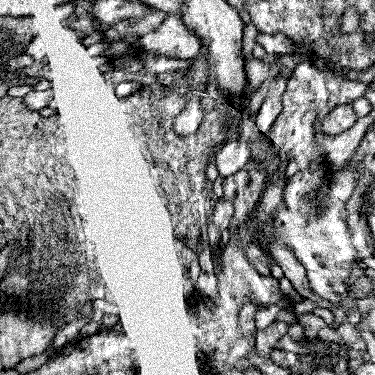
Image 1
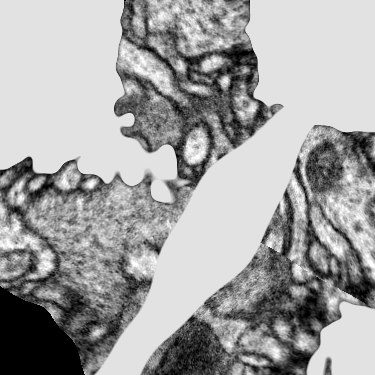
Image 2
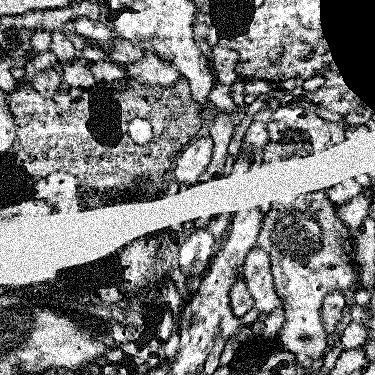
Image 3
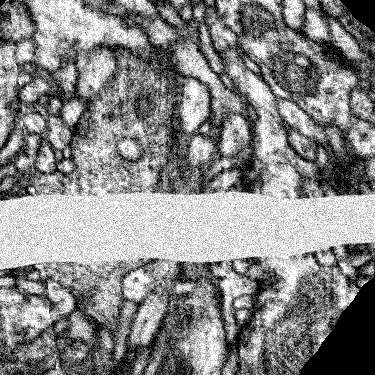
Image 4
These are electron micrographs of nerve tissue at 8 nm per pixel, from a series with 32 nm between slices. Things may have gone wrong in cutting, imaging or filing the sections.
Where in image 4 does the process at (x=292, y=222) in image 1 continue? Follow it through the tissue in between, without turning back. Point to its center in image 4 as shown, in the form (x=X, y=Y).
(x=309, y=74)

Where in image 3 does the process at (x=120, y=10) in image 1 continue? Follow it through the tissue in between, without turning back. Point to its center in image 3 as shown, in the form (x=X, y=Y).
(x=88, y=28)

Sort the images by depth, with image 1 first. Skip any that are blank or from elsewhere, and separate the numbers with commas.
1, 2, 3, 4

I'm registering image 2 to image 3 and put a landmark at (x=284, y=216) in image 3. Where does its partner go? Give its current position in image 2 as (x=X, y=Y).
(x=309, y=160)

